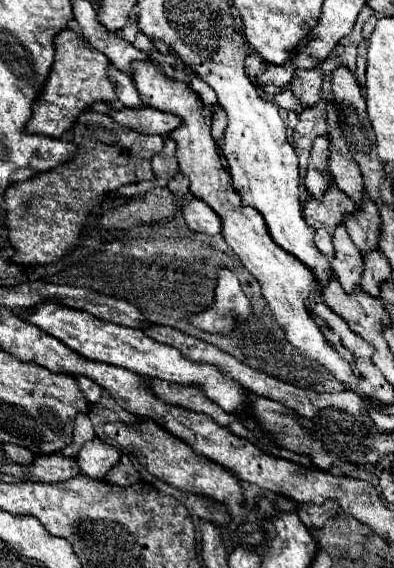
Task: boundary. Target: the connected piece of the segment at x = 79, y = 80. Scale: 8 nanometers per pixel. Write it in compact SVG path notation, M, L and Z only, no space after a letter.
M66 29L54 39L56 43L56 59L50 71L50 79L44 87L42 97L34 103L34 113L30 123L26 125L28 133L40 133L50 137L62 137L66 131L70 131L78 119L78 115L88 109L94 103L114 103L114 83L108 79L108 67L110 61L104 57L104 53L96 51L88 41L82 37L82 33Z

